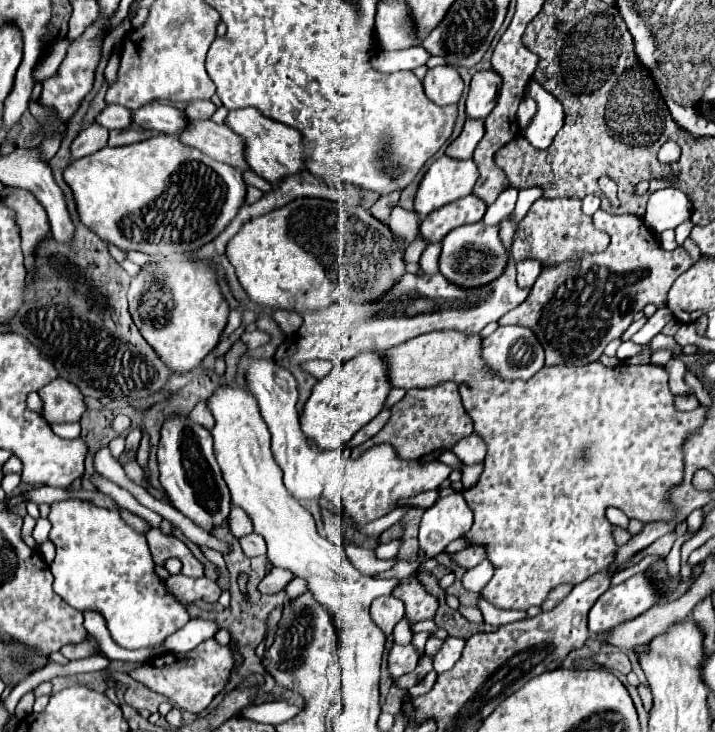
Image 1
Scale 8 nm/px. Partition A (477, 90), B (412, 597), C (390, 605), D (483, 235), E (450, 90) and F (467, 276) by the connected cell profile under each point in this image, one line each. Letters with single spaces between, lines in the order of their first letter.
A
B
C
D F
E

